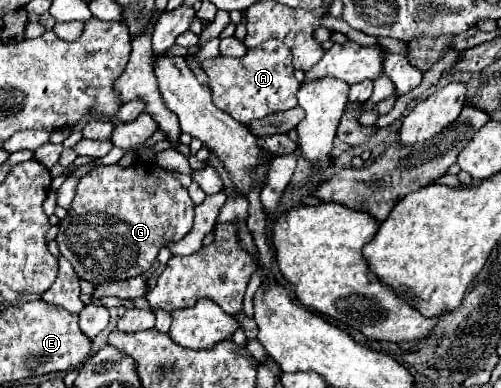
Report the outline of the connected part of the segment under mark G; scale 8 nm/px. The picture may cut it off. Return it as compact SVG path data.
M138 164L122 168L96 166L92 172L82 176L68 216L60 222L64 240L58 240L60 254L74 266L76 274L92 284L102 284L108 280L126 280L132 276L146 274L158 256L158 250L168 240L184 238L192 228L194 202L190 200L186 188L174 178L172 172L152 164Z

